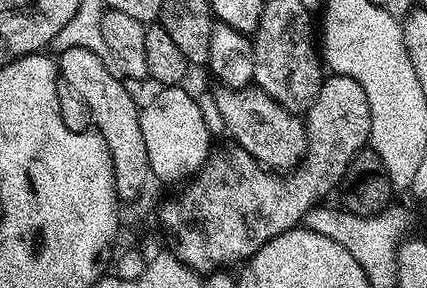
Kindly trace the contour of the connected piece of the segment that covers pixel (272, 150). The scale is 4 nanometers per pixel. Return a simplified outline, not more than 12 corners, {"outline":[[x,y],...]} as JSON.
{"outline":[[216,86],[227,135],[264,167],[291,173],[307,125],[258,89]]}

